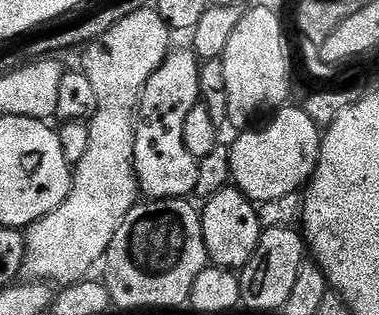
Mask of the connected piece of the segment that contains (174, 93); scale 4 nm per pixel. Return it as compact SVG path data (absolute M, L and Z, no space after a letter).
M172 48L166 59L149 75L149 79L143 88L143 94L139 100L137 110L137 120L135 123L135 146L133 155L135 156L135 178L139 184L140 194L144 198L160 201L161 199L173 199L181 197L190 198L197 187L197 167L198 160L193 155L189 155L189 147L185 147L185 119L193 107L200 104L199 96L199 67L200 60L195 56L190 48Z

